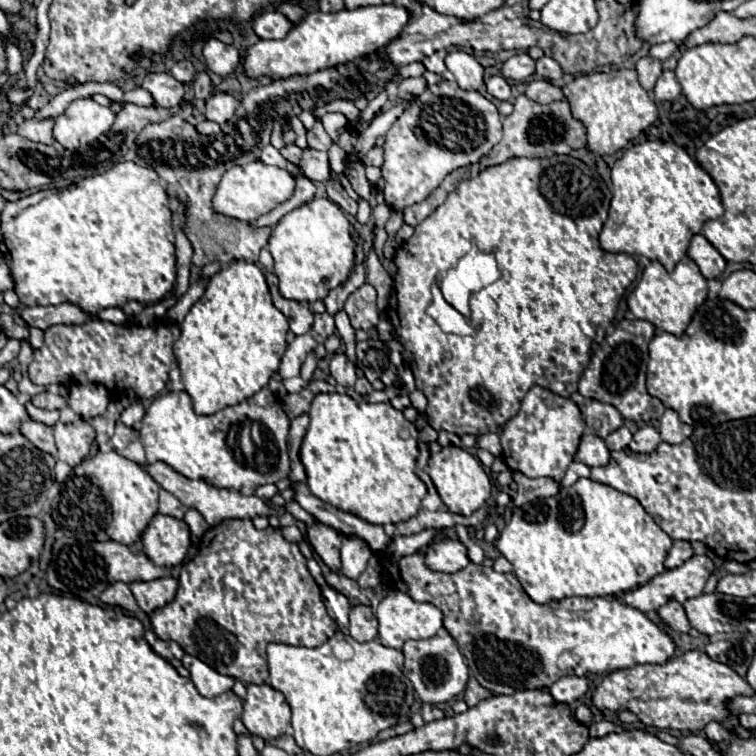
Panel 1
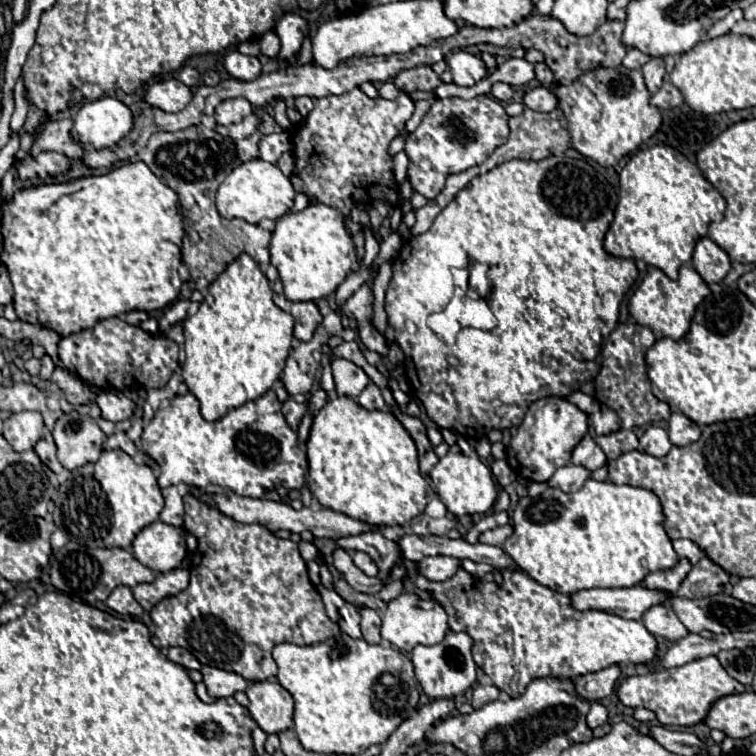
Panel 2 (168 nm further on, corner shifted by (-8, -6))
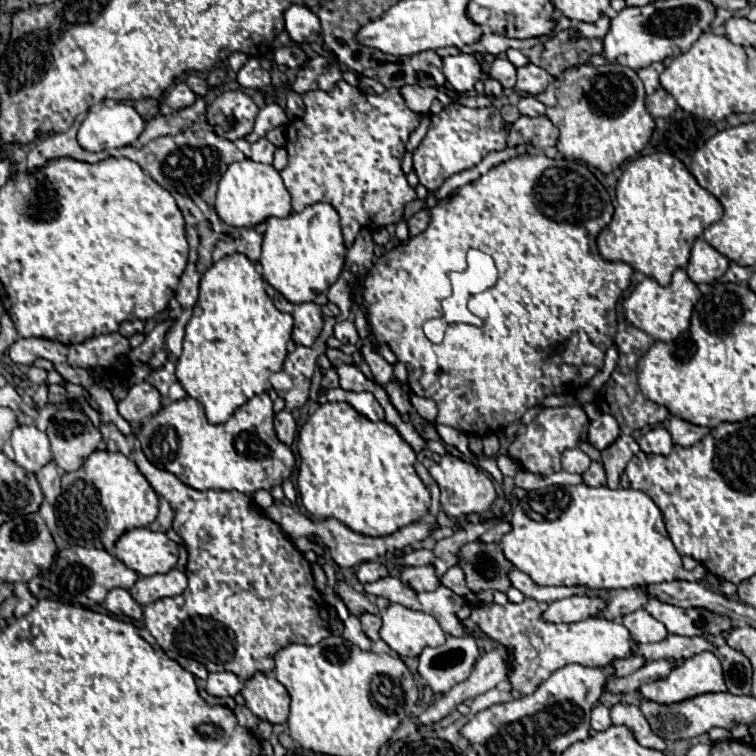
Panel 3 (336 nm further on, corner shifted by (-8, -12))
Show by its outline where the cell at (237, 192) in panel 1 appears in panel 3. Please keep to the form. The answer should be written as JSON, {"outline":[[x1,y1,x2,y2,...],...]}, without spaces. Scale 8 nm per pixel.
{"outline":[[242,160,232,162,224,176,218,182,218,194,216,194,216,214,230,226,236,228,254,228,260,222,266,222,268,218,286,218,292,212,290,206,290,194,284,188,284,182,280,180,280,174,274,166,260,164,254,160]]}

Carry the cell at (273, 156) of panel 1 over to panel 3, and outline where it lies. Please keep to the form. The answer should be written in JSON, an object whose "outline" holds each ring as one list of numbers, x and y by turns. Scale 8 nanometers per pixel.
{"outline":[[258,138,252,144,252,160,254,162,262,162,262,164,272,164,272,154,274,154,276,146,272,142,268,142,266,138]]}

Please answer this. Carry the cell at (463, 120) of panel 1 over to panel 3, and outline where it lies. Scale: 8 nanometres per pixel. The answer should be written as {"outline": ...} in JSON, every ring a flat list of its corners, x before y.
{"outline":[[450,104,440,114,432,116,430,128,414,150,414,170,430,192,438,190,446,178,476,166,488,152,506,146,508,126,500,118,500,112,490,108,466,108,462,104]]}

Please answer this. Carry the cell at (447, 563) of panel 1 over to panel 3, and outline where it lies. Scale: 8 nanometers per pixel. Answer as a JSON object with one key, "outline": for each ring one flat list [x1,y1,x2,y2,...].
{"outline":[[404,566,402,572,398,574,398,580,404,582,406,586,410,586,416,592,432,590,432,588,438,588,438,584,440,584,432,566,418,566,418,568]]}

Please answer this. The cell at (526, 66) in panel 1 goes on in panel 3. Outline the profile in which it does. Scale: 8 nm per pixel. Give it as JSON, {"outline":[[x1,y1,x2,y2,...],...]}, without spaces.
{"outline":[[496,58,490,64,490,76,496,78,504,88,514,88,516,84,516,68,506,58]]}

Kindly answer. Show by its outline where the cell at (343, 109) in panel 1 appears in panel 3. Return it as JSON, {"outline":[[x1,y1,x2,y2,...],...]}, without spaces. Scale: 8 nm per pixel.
{"outline":[[346,80,336,82,332,92,306,92,304,106,304,116,286,128,288,164,284,170,280,170,280,176,292,196,292,210,302,212,306,206,316,202,332,204,340,214,346,248,352,248,354,238,362,228,376,230,400,222,404,206,416,198,416,190,408,184,406,174,402,172,402,156,406,152,406,142,418,128,422,116,404,104,396,88,388,88,384,94,370,96]]}

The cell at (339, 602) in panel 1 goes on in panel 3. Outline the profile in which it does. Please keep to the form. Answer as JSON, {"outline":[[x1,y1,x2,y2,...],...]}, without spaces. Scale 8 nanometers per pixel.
{"outline":[[350,616,350,618,344,622,342,636,344,636,346,640,350,640,352,644,356,644,360,650,372,650,372,648,370,648,370,638,362,632,360,620,358,620,356,616]]}

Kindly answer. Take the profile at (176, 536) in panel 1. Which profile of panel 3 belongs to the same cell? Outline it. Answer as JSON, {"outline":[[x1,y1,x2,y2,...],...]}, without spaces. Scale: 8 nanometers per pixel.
{"outline":[[134,528,124,532,114,544,114,556,140,576,164,574,176,566,178,548,164,532]]}

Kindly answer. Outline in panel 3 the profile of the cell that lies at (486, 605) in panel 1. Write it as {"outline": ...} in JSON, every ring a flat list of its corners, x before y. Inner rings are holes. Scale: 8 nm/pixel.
{"outline":[[526,598,520,604,508,602,504,606,498,606,494,602,490,604,480,604,472,610,472,616,466,622,466,626,470,630,480,628,482,634,486,634,488,638,496,640,500,646,506,646,512,650,512,674,510,674,510,682,512,688,516,692,520,692,522,696,532,694,544,680,548,680,548,676,568,664,582,664,582,666,590,666,590,668,598,668,604,664,614,662,620,656,628,656,634,650,634,642,628,636,628,630,616,622,616,620,604,620,604,618,586,618,580,622,572,622,572,624,548,624,544,620,540,620,540,612,544,612,548,604,536,604,536,600],[530,634,534,634,536,638,540,638,540,646,534,646,530,640],[530,666,534,668,534,676,528,678,528,670]]}

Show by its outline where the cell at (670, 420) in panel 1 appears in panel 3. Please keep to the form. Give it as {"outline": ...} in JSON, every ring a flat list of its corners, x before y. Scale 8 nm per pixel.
{"outline":[[672,416,672,418,670,418,668,432,670,432,674,444,680,444,680,446,688,448,688,446,700,442,700,440,708,434,708,428,696,426,696,424,688,424,686,420,680,420,680,418]]}

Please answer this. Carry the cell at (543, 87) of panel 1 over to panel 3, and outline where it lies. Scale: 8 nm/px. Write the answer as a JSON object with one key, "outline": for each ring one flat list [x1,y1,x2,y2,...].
{"outline":[[524,96,518,100,516,108,520,110,520,114,526,114,526,116,542,116,546,112,544,104,540,100,536,100,534,96]]}

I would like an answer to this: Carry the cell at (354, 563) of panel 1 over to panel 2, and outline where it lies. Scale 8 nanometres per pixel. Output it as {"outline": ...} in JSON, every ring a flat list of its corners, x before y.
{"outline":[[354,552,354,564,356,564,366,576,376,576,376,572,378,572,374,560,372,560,366,552]]}

